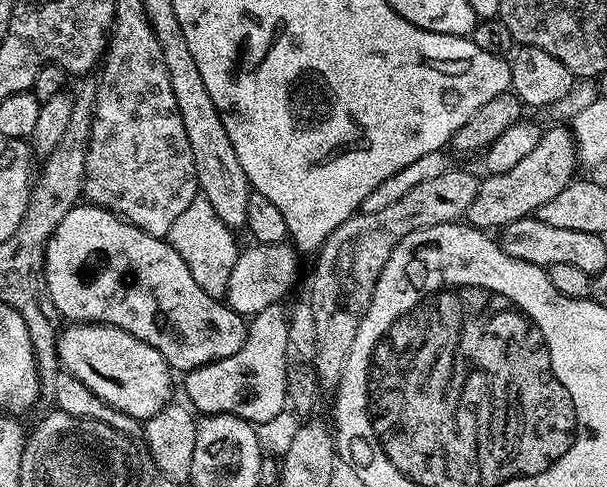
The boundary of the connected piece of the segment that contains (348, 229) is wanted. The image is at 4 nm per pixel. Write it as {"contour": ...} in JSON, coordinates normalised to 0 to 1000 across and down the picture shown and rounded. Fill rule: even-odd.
{"contour":[[[743,343],[718,368],[690,376],[690,384],[671,392],[671,400],[662,400],[651,417],[631,425],[631,433],[583,437],[580,446],[558,458],[558,466],[552,466],[545,483],[539,483],[539,491],[521,522],[522,546],[516,552],[516,571],[509,577],[509,604],[506,604],[512,641],[519,645],[519,713],[522,715],[512,735],[512,747],[522,766],[530,809],[547,809],[555,789],[562,784],[562,772],[572,754],[572,737],[578,729],[578,713],[585,704],[585,688],[591,680],[591,663],[611,622],[611,606],[624,581],[624,565],[631,565],[631,548],[638,548],[638,532],[644,532],[644,515],[651,515],[656,499],[667,495],[671,483],[677,483],[677,474],[758,456],[768,444],[776,417],[783,415],[791,380],[787,359],[771,355],[766,347]]]}

